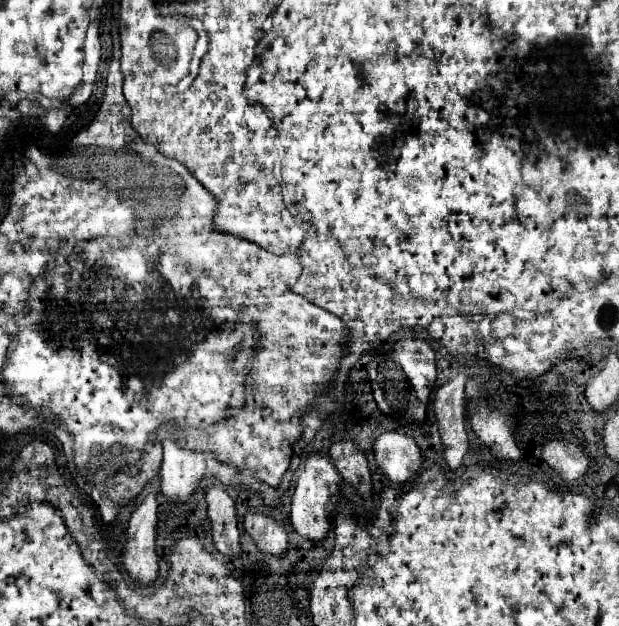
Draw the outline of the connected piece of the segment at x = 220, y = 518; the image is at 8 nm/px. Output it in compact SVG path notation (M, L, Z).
M208 488L206 492L208 502L208 518L212 524L212 542L220 554L240 556L240 540L238 540L238 520L234 500L222 488Z

